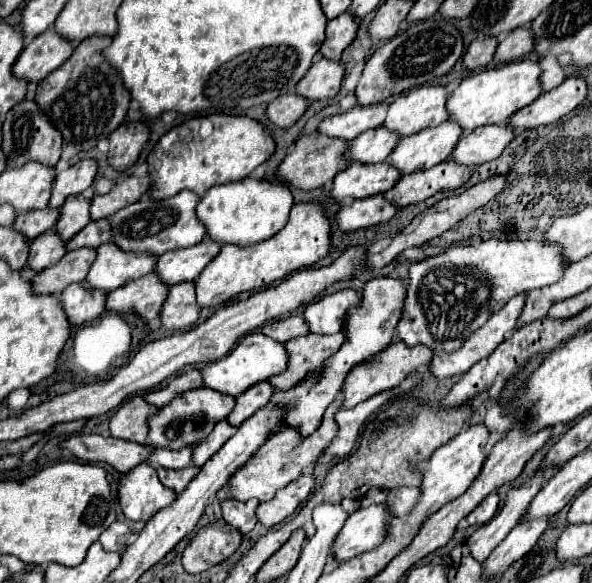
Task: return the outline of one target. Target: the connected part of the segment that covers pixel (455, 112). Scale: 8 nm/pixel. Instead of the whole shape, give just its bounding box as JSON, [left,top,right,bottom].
[447,60,541,132]

